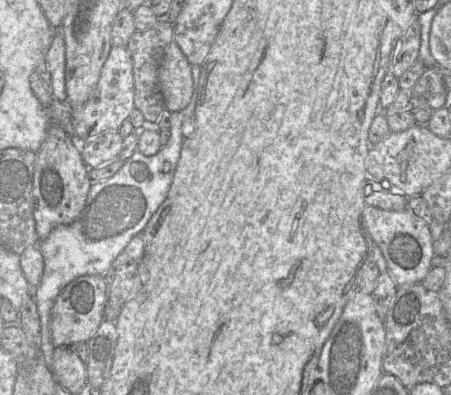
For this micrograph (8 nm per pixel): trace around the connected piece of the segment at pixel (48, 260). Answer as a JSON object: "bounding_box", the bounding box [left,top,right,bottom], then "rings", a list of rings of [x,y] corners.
{"bounding_box":[33,93,196,373],"rings":[[[193,93],[187,108],[175,119],[171,116],[169,141],[161,146],[157,154],[145,156],[136,150],[115,175],[92,183],[85,207],[76,220],[55,227],[47,238],[39,241],[44,272],[39,285],[33,288],[33,297],[40,317],[40,357],[51,373],[55,350],[51,338],[51,310],[57,296],[65,286],[80,276],[104,276],[131,238],[143,232],[167,196],[183,145],[182,123],[186,118],[193,117],[195,106],[196,96]]]}

